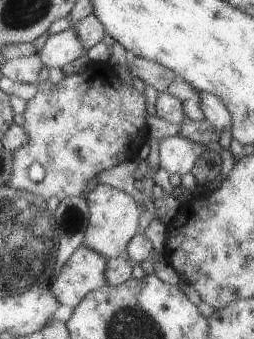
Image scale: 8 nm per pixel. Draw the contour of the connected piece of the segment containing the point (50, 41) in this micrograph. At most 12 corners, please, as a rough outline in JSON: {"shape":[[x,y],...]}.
{"shape":[[69,27],[48,36],[37,56],[43,67],[64,67],[83,53]]}

